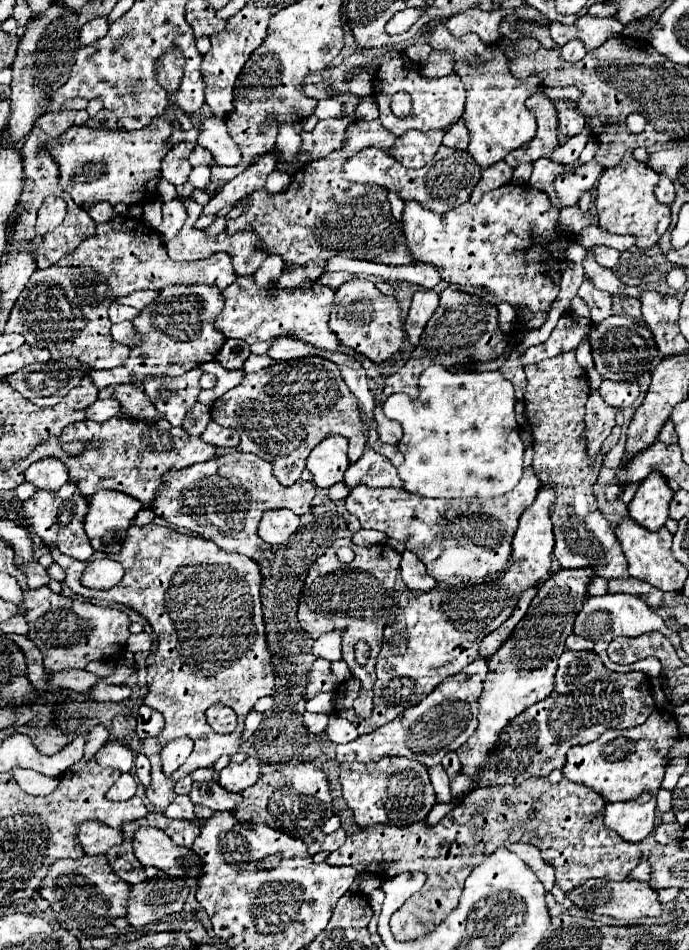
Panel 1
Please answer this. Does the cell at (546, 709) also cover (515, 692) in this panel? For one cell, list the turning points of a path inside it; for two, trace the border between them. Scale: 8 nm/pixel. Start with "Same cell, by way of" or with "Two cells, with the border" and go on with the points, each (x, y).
Two cells, with the border (510, 721), (515, 716), (521, 715), (521, 712), (524, 712), (529, 706), (538, 704), (541, 700), (548, 698), (553, 691), (554, 682)

